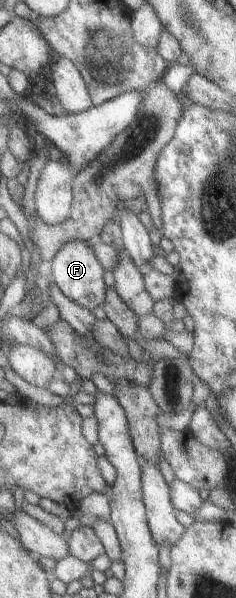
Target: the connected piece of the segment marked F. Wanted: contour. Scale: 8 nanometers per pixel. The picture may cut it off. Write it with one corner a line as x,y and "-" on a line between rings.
70,241
57,252
57,255
50,261
50,265
51,279
69,299
90,310
104,305
108,294
105,268
90,242

